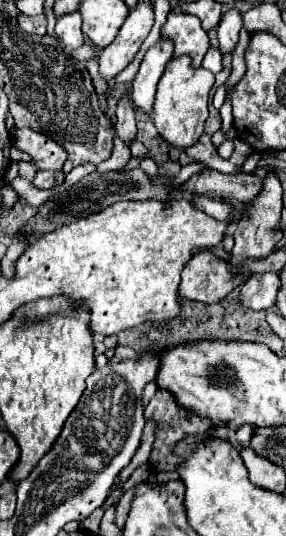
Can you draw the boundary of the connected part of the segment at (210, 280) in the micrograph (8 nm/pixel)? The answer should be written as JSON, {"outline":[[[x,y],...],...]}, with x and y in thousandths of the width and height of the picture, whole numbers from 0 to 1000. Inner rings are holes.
{"outline":[[[710,466],[675,485],[654,489],[633,511],[626,549],[654,560],[689,563],[766,563],[780,560],[815,537],[843,534],[864,515],[801,519],[801,489],[752,478],[738,466]]]}

